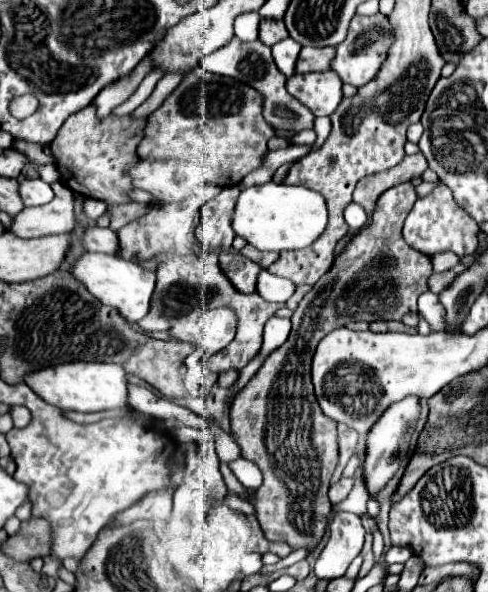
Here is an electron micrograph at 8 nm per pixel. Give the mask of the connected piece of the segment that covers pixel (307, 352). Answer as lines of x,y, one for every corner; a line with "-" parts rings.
411,182
399,184
395,188
385,190
373,214
371,226
367,226
361,234
357,234
351,244
341,252
335,260
333,268
323,274
311,292
305,294
299,308
295,310
291,322
293,330
283,346
279,346
259,368
259,372
245,384
245,388
237,394
231,408
231,428
233,438
241,446
243,458
255,462
263,472
263,484
255,492
251,504
257,510
257,520
263,528
263,534
269,540
283,540
291,548
309,546
311,550
325,534
325,516
331,510
331,502
327,498
329,480
337,466
337,422
325,418
323,410
313,392
311,382
311,360
319,340
335,328
343,328
349,322
375,322
375,320
397,320
401,322
405,314
417,312
417,298
429,290
427,282
433,276
431,258
419,254
411,246
405,244
401,236
403,220
407,218
413,202
417,200
415,186

